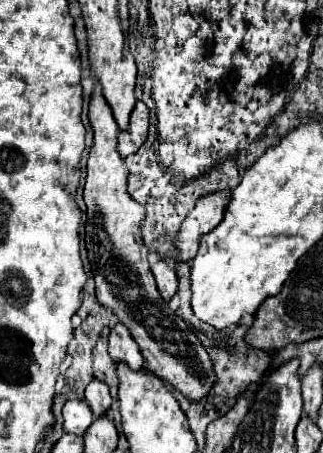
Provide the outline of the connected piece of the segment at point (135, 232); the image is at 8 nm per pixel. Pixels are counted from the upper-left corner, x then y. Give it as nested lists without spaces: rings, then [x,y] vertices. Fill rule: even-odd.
[[[95,88],[89,106],[95,144],[87,160],[83,198],[87,204],[85,244],[95,276],[97,300],[105,308],[113,310],[119,322],[129,328],[145,358],[147,370],[179,390],[189,402],[197,404],[201,398],[209,396],[217,382],[213,360],[209,358],[201,340],[189,332],[185,320],[175,318],[167,302],[161,300],[161,294],[157,292],[147,262],[147,246],[141,238],[141,220],[145,218],[145,208],[127,194],[127,166],[117,152],[119,130],[111,118],[113,114],[103,102],[101,88]]]

